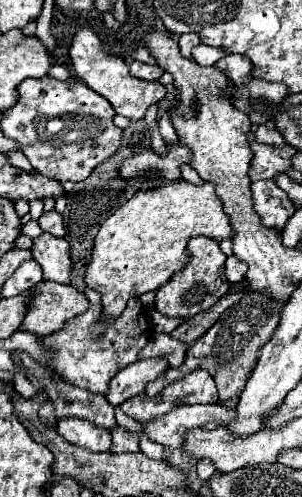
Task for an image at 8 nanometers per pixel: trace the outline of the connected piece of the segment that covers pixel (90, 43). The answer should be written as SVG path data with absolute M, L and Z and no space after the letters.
M81 29L81 31L75 33L73 43L71 43L71 63L73 63L75 75L87 87L91 87L99 95L103 95L111 103L111 107L113 107L113 111L117 115L123 115L123 117L127 117L131 121L143 119L145 113L147 113L147 109L151 105L157 105L159 101L165 99L167 89L159 81L147 81L147 83L143 83L141 79L131 77L127 63L121 57L109 55L105 51L103 43L99 41L99 37L91 29Z

